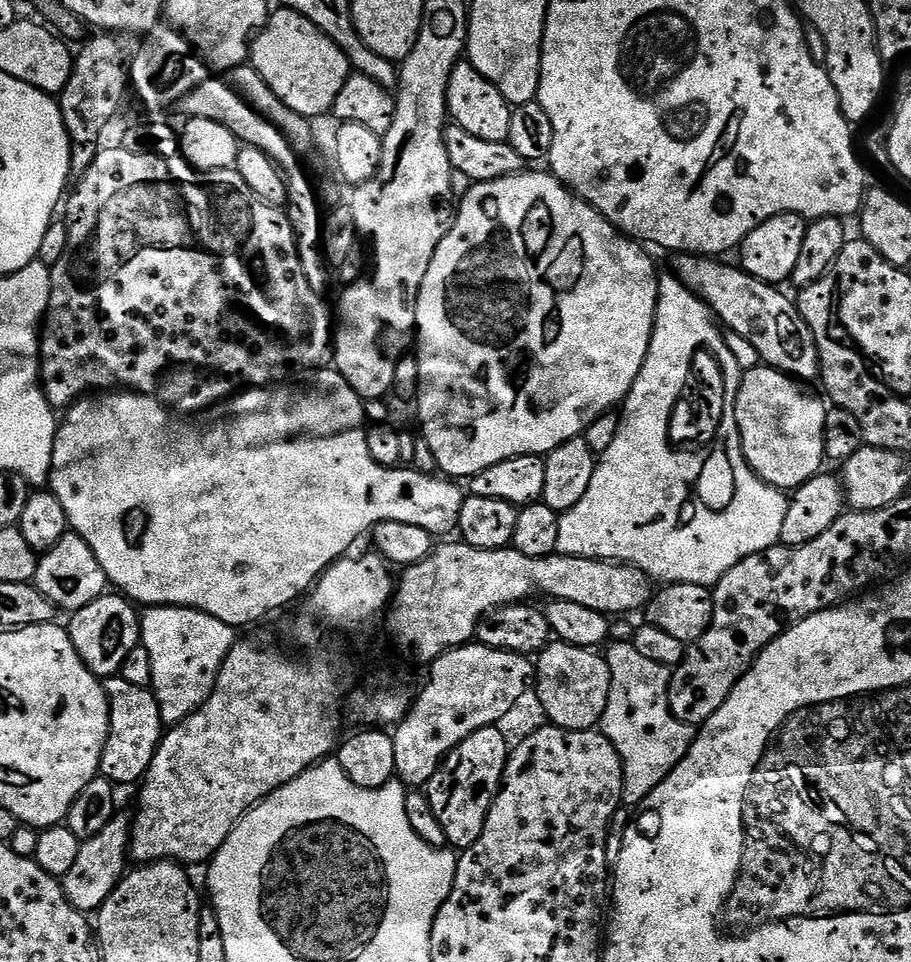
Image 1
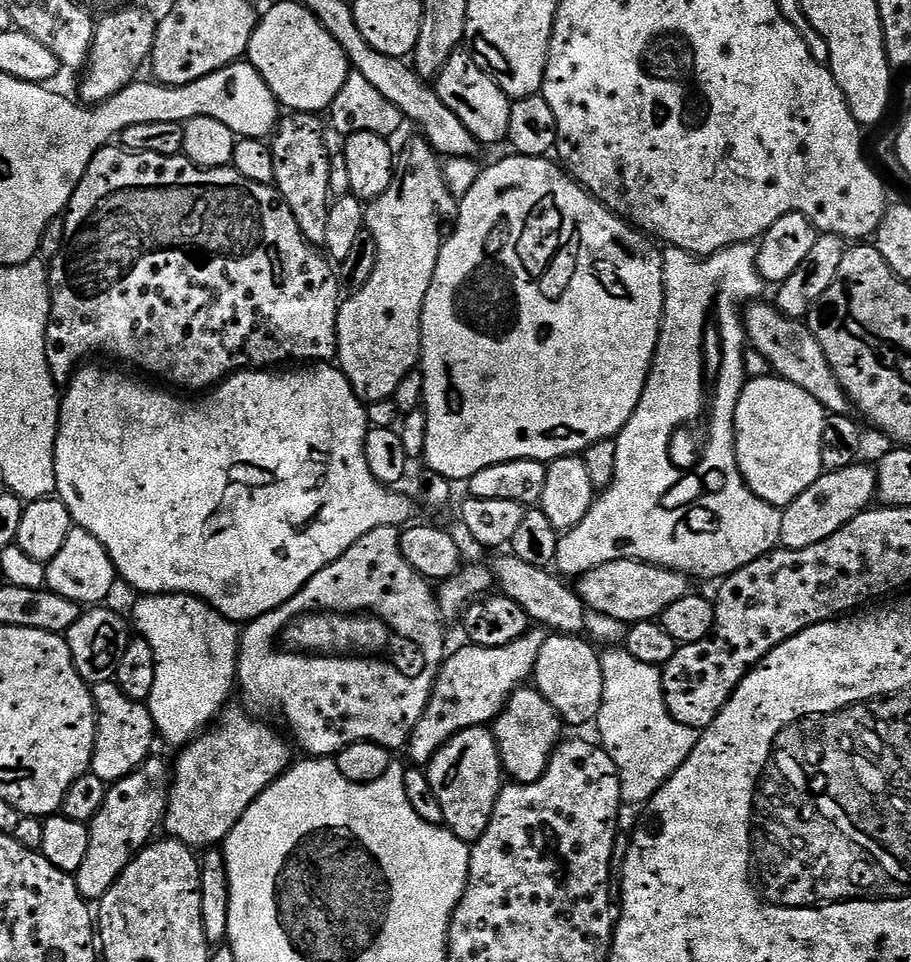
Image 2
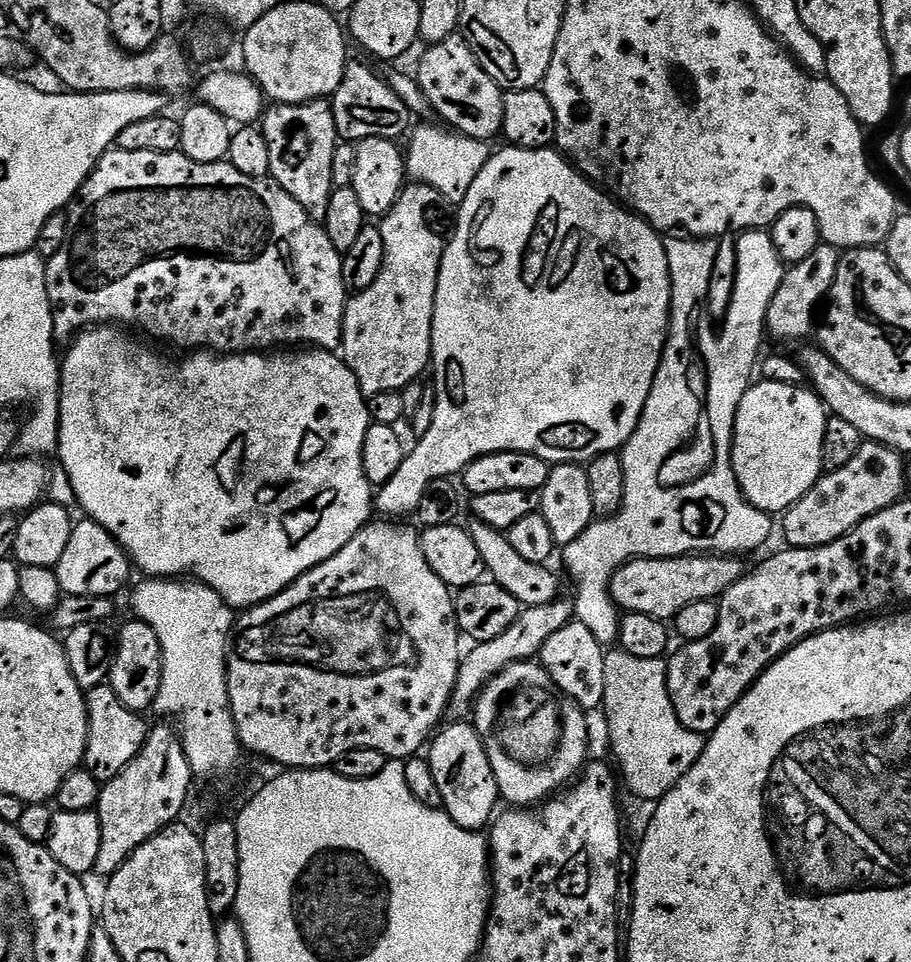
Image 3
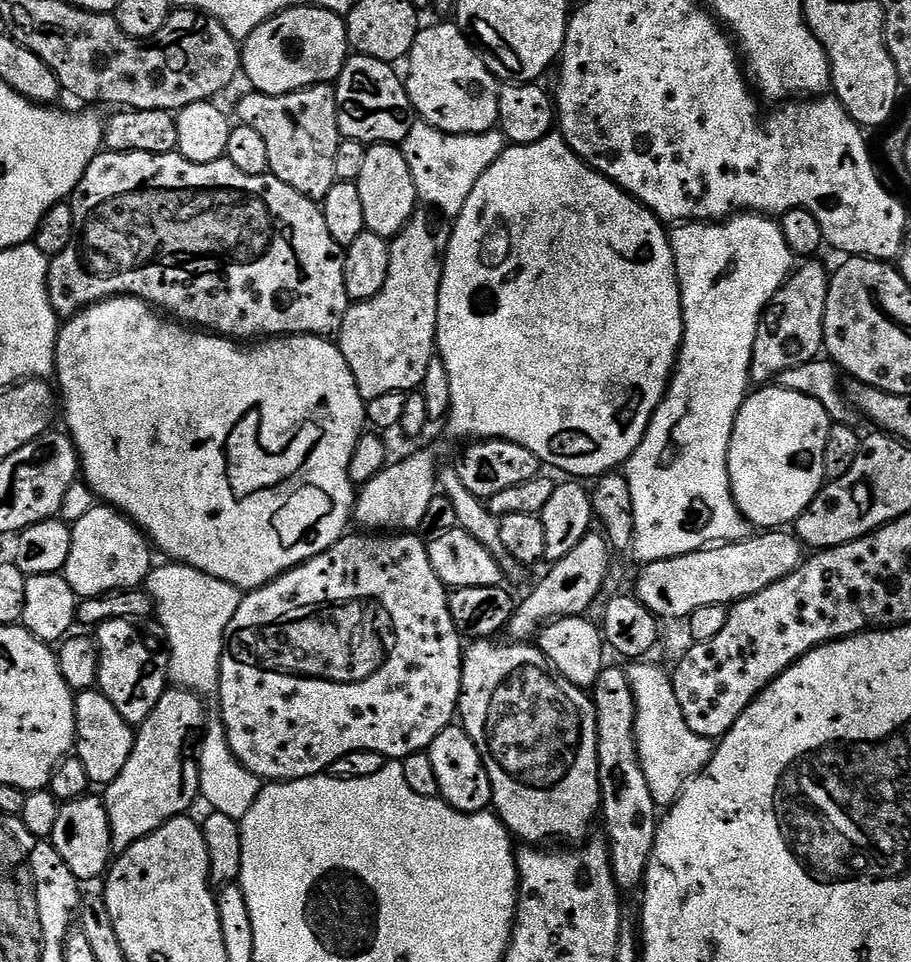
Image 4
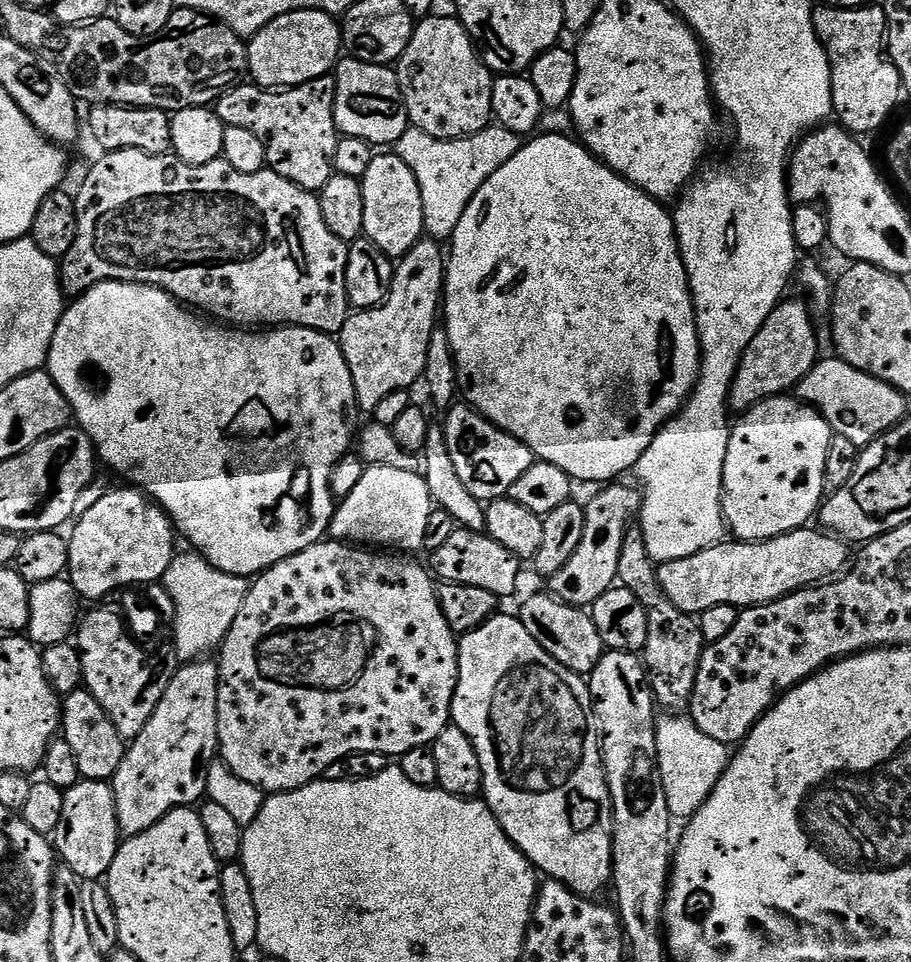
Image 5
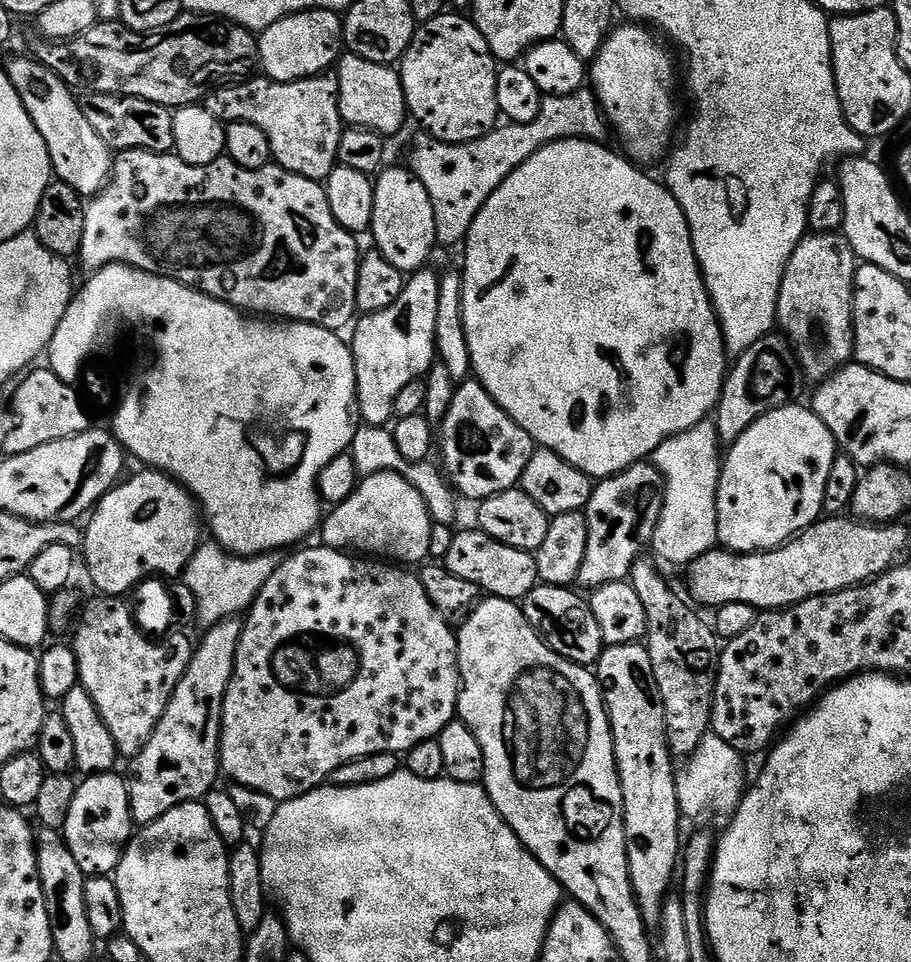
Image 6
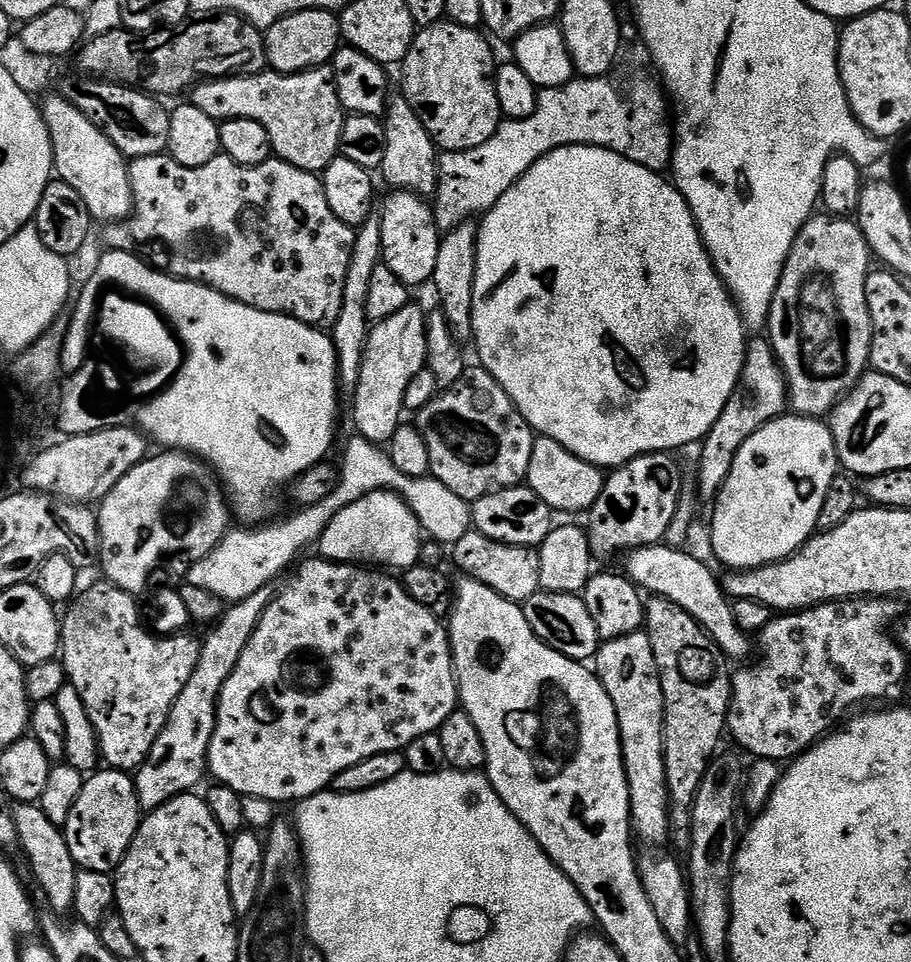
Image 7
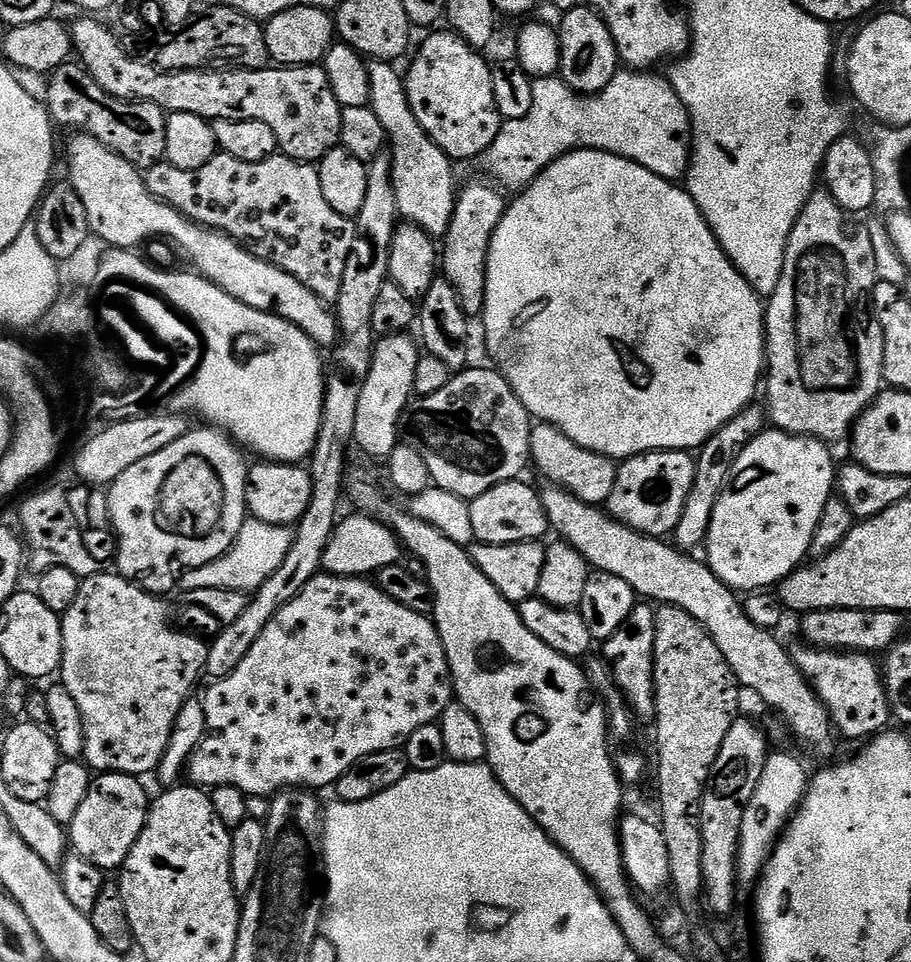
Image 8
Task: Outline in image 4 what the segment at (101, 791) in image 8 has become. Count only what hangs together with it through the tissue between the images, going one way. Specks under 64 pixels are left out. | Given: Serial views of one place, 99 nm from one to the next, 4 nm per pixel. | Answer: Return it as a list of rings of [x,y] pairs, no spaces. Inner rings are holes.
[[[89,794],[81,800],[61,803],[58,822],[54,822],[54,834],[50,837],[50,843],[62,858],[62,862],[70,866],[77,880],[87,882],[95,876],[103,877],[114,856],[108,811],[103,799],[99,795]]]

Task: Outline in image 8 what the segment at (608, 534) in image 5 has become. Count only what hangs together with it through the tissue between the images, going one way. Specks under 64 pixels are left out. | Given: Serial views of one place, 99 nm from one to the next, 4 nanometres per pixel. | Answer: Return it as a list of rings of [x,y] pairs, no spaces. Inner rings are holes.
[[[684,450],[630,456],[617,467],[614,490],[610,490],[606,511],[619,524],[626,524],[644,536],[667,537],[667,532],[668,535],[675,533],[678,518],[682,518],[682,506],[686,506],[686,494],[690,494],[695,473],[695,459]]]

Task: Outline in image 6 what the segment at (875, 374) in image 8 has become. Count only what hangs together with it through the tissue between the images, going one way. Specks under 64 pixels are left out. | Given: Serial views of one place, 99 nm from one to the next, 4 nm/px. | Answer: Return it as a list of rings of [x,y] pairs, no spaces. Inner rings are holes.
[[[842,234],[805,235],[788,259],[780,283],[776,323],[790,341],[807,379],[809,376],[815,382],[823,382],[853,359],[856,331],[852,325],[852,299],[857,267],[856,251]]]

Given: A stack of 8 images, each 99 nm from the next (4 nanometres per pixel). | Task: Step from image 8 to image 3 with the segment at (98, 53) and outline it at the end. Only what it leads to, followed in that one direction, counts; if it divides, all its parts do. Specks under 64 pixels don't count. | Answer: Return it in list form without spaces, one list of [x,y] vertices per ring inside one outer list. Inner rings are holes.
[[[310,100],[307,104],[277,104],[265,111],[262,116],[262,131],[264,141],[268,143],[270,166],[268,176],[284,190],[294,202],[304,207],[313,218],[323,218],[328,209],[334,187],[332,184],[331,163],[334,162],[334,152],[338,145],[336,128],[332,125],[332,113],[324,100]]]

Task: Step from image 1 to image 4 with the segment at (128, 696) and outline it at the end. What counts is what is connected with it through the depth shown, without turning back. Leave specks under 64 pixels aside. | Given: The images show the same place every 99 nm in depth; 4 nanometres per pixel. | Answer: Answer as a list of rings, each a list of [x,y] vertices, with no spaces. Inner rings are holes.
[[[84,690],[76,696],[76,743],[74,752],[80,757],[82,766],[86,766],[86,774],[91,778],[93,785],[107,786],[114,782],[114,778],[118,778],[118,774],[122,774],[126,761],[129,760],[130,754],[134,750],[135,741],[136,732],[133,725],[128,724],[126,718],[122,718],[122,714],[118,714],[118,710],[114,710],[114,702],[110,702],[110,698],[106,698],[98,690]]]

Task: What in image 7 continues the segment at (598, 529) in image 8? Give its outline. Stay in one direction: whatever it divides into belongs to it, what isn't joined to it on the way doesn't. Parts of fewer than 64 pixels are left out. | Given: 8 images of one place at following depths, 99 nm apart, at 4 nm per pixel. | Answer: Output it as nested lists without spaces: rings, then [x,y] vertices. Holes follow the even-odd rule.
[[[664,542],[652,544],[649,548],[637,548],[636,551],[627,553],[625,560],[628,561],[625,562],[623,571],[645,593],[661,596],[663,600],[674,602],[682,610],[686,610],[686,614],[700,623],[705,634],[729,661],[742,659],[748,648],[750,652],[749,633],[743,632],[734,622],[732,604],[726,599],[718,576],[716,580],[715,574],[698,557],[691,556],[684,550],[683,547],[669,546]]]

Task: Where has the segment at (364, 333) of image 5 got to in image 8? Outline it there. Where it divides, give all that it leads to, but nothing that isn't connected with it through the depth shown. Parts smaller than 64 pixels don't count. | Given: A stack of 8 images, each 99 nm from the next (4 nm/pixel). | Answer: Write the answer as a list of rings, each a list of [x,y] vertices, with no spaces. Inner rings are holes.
[[[408,334],[383,337],[372,350],[370,374],[366,374],[354,422],[355,447],[360,447],[368,456],[387,458],[400,440],[400,415],[413,399],[414,366],[418,366],[422,355],[417,341],[410,337]]]

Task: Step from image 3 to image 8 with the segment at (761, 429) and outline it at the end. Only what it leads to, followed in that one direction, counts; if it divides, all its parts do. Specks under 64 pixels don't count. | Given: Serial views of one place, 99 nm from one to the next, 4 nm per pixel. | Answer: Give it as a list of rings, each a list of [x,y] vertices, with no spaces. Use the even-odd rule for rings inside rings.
[[[765,430],[744,447],[742,454],[734,462],[734,466],[730,470],[728,483],[725,484],[722,494],[718,498],[718,506],[714,506],[714,518],[710,518],[710,530],[706,541],[706,549],[708,548],[706,563],[712,569],[712,573],[728,588],[740,594],[768,590],[779,585],[780,581],[785,580],[791,572],[796,571],[805,563],[808,556],[808,547],[814,538],[814,526],[818,526],[818,518],[822,518],[822,506],[826,506],[828,499],[834,495],[838,468],[835,463],[832,465],[832,456],[828,452],[831,452],[829,445],[822,440],[815,440],[809,436],[791,436],[790,433],[779,430]]]

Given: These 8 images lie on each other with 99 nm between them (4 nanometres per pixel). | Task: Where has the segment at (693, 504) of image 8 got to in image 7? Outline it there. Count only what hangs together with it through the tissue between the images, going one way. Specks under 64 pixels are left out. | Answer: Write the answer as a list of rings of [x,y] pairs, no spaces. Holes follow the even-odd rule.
[[[764,338],[749,339],[744,350],[744,365],[734,394],[730,394],[730,402],[726,402],[726,408],[722,410],[722,414],[718,414],[718,422],[710,426],[699,445],[700,465],[696,468],[696,488],[700,491],[701,501],[715,501],[746,438],[750,438],[750,434],[757,432],[763,424],[769,424],[770,421],[785,415],[788,407],[788,384],[784,381],[784,371],[780,369],[780,364],[772,353],[772,345]]]

